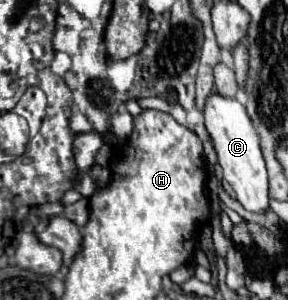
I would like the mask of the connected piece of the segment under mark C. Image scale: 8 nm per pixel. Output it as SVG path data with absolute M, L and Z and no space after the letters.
M211 93L205 101L205 129L211 137L211 143L217 151L219 165L223 169L223 179L235 189L237 201L247 211L269 211L269 195L267 195L267 169L259 147L259 137L255 133L255 127L245 111L245 107L233 99L223 97L219 93Z

